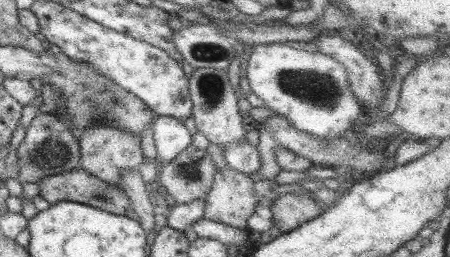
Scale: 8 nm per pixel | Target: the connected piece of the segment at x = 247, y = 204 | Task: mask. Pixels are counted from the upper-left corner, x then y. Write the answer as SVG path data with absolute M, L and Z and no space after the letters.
M224 167L215 170L212 186L205 195L203 218L233 228L245 229L258 197L248 174Z

